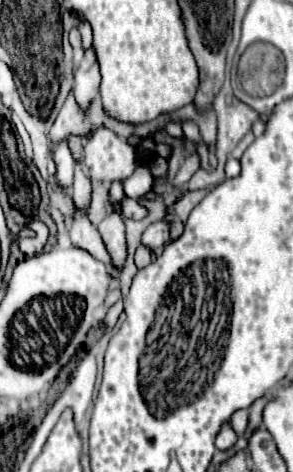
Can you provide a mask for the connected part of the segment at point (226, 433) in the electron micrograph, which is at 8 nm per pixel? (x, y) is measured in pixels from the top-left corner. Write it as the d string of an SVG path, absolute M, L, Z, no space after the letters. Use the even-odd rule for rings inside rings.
M223 425L223 429L219 431L219 435L217 435L217 441L215 441L215 445L217 445L217 449L221 449L221 451L227 451L227 449L231 449L233 445L237 443L237 435L235 435L235 431L231 429L231 425Z

